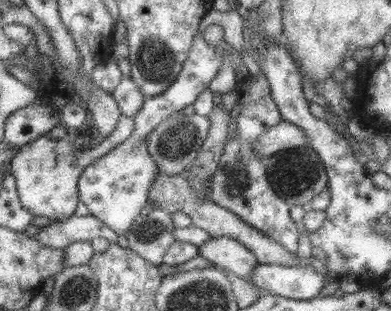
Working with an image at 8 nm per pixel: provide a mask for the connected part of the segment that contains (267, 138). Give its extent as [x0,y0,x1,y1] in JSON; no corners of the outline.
[250,121,309,158]

